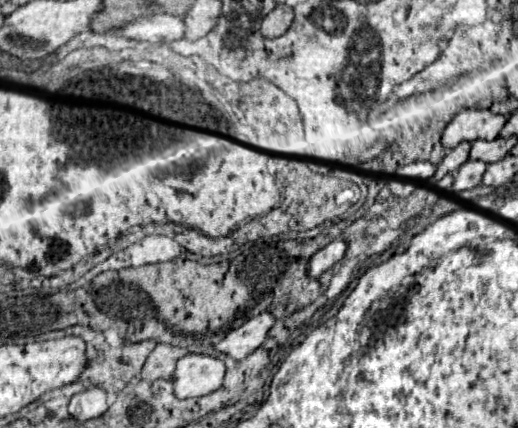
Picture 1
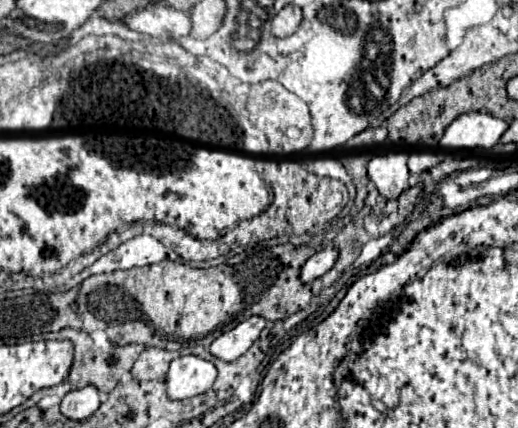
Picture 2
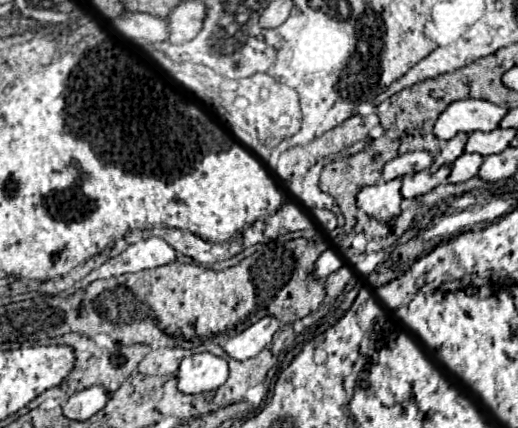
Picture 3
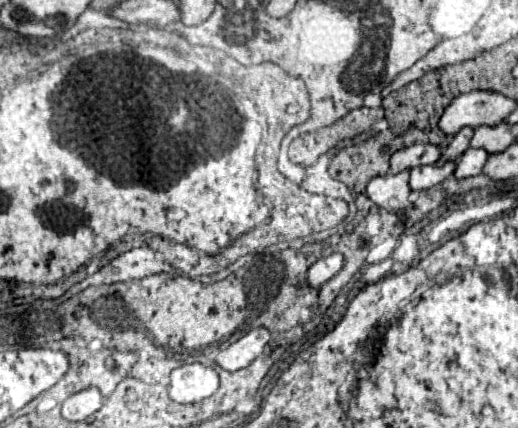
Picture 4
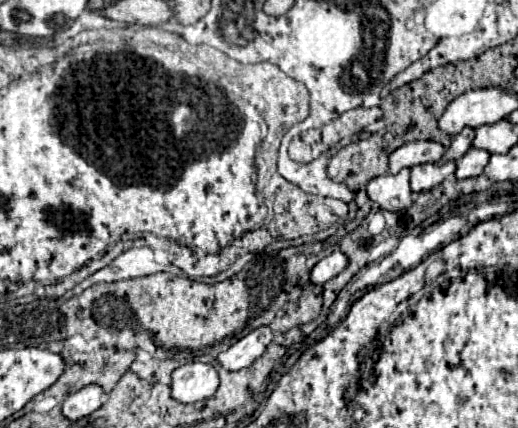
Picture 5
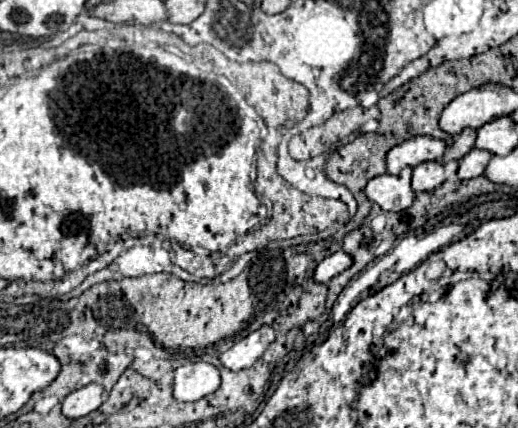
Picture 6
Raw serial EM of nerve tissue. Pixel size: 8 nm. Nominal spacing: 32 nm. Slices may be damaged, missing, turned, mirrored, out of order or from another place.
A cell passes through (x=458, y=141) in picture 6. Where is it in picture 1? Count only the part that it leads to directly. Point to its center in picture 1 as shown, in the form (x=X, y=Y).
(x=452, y=163)

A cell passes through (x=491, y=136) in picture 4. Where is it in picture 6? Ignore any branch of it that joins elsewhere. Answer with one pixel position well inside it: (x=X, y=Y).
(x=501, y=138)

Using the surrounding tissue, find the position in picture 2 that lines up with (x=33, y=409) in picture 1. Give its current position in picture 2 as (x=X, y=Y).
(x=24, y=410)

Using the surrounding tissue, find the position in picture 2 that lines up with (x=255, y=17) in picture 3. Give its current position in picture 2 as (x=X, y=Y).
(x=265, y=22)

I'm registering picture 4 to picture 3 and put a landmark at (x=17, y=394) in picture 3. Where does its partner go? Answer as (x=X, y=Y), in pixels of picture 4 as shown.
(x=15, y=396)

